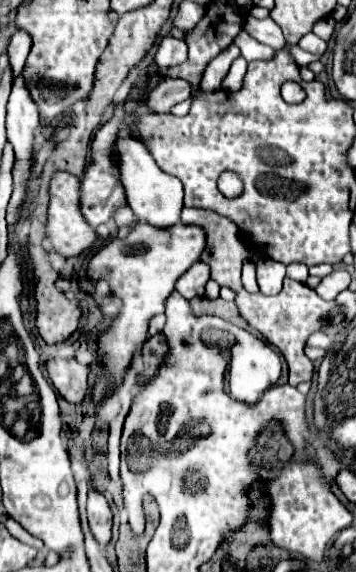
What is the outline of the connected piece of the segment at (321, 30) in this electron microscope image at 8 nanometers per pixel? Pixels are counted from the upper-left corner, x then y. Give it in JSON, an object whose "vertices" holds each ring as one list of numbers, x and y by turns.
{"vertices":[[327,17,327,19,319,19,319,23,315,23,313,27,313,33,325,41,329,41,331,33,335,31,335,19,333,17]]}

